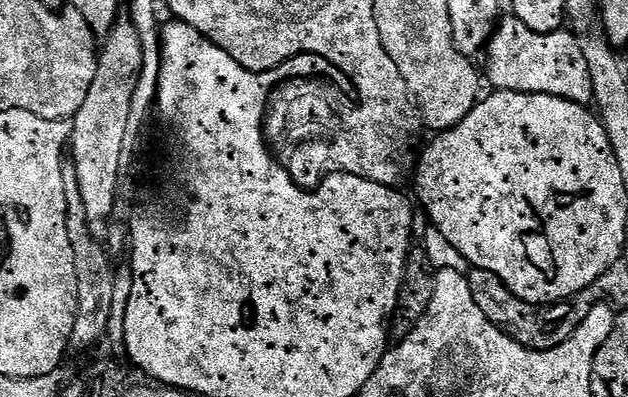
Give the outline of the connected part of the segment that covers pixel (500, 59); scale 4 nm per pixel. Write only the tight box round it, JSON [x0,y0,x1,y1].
[485,19,593,107]

